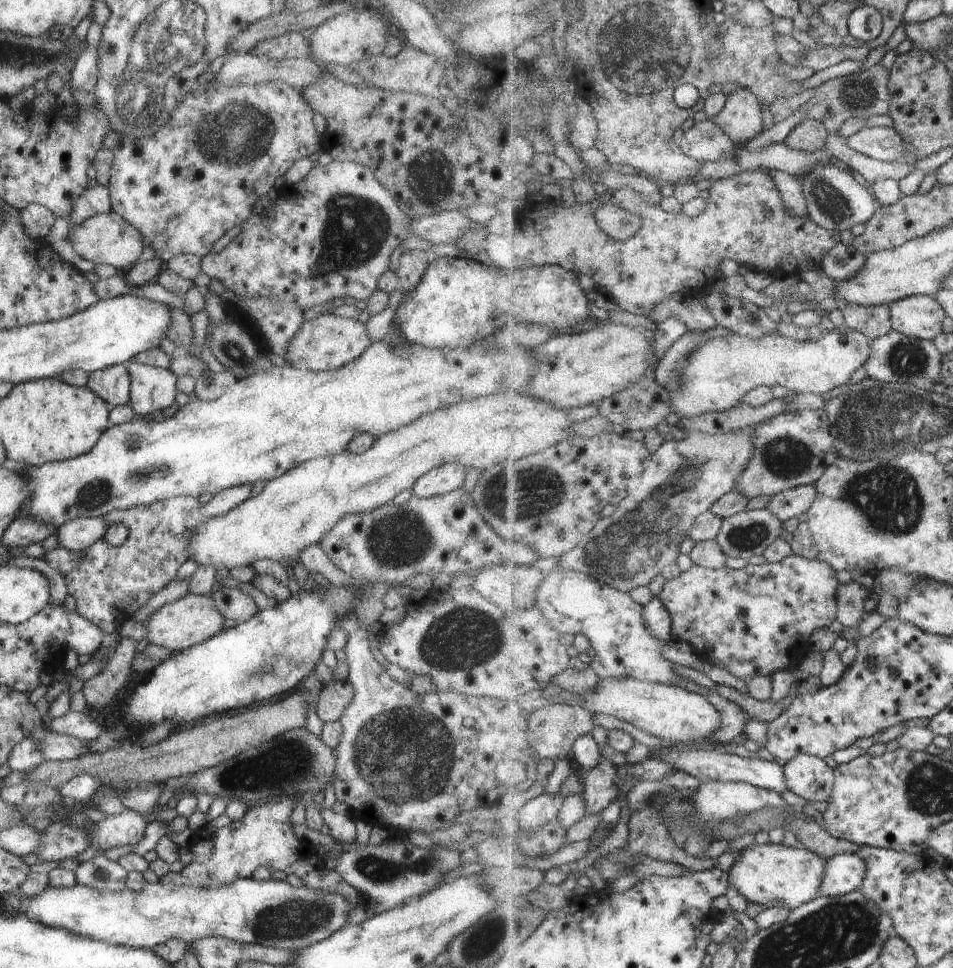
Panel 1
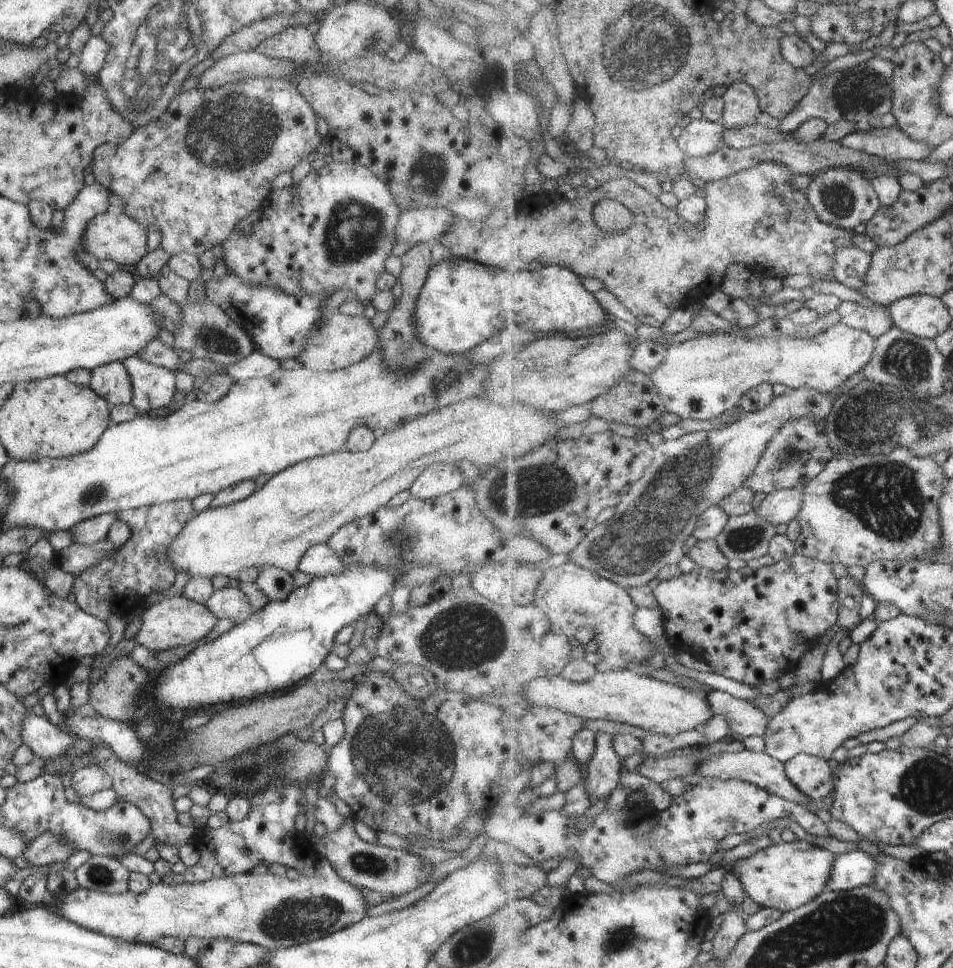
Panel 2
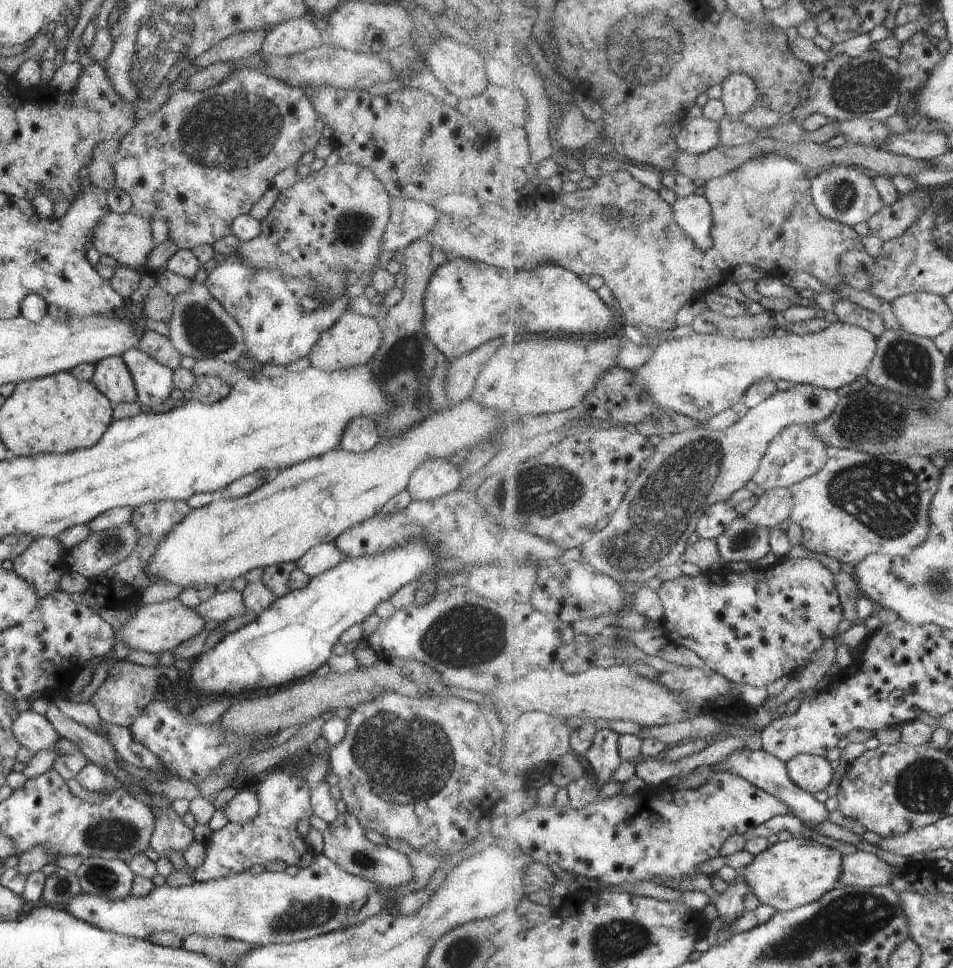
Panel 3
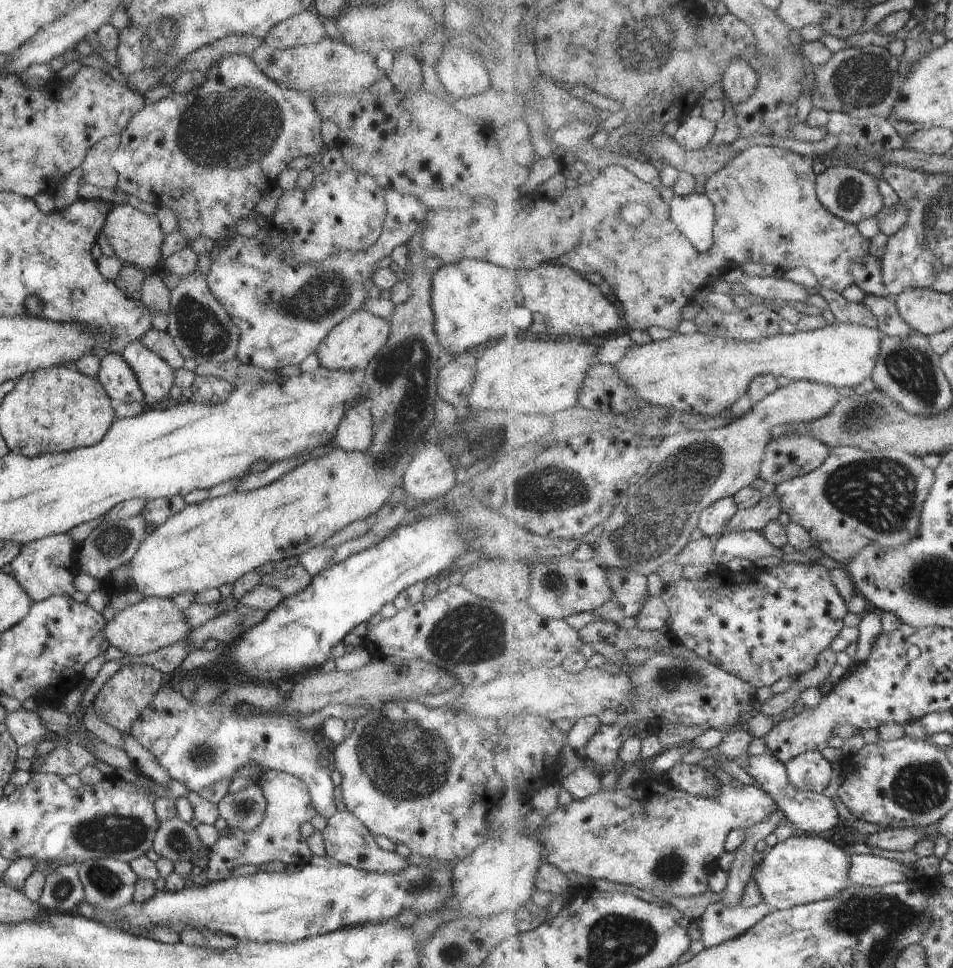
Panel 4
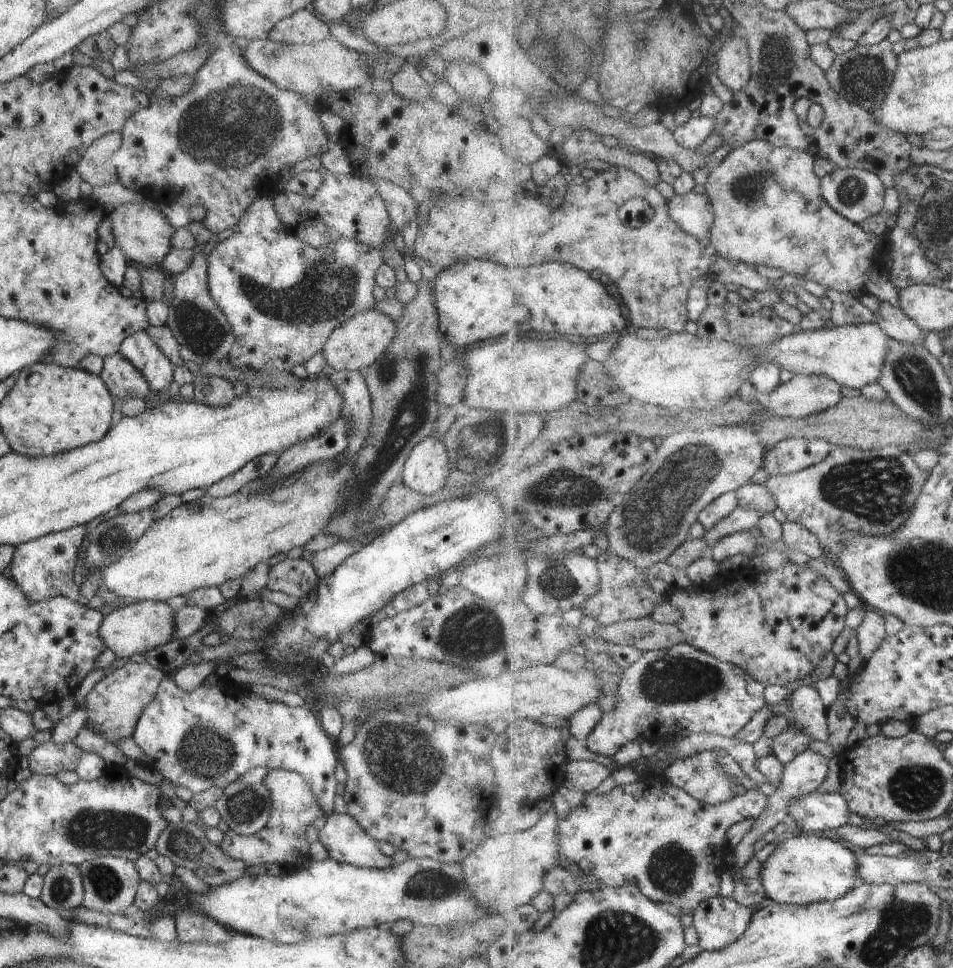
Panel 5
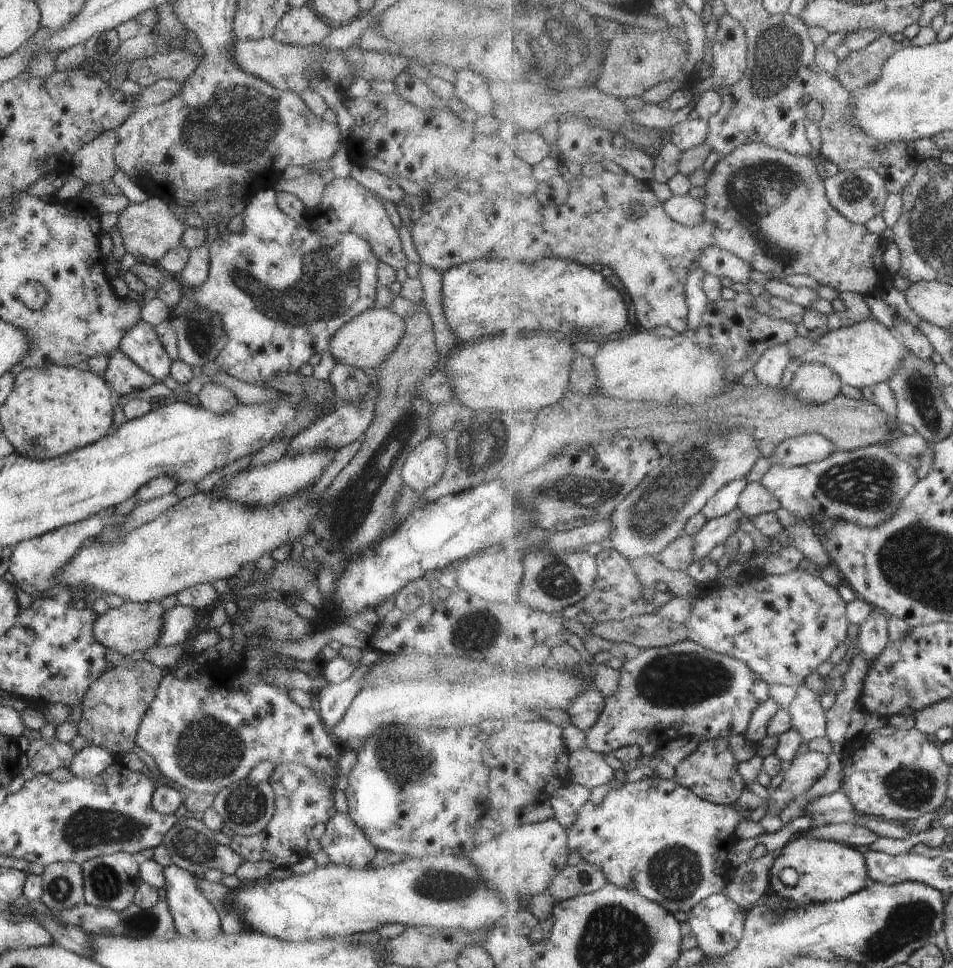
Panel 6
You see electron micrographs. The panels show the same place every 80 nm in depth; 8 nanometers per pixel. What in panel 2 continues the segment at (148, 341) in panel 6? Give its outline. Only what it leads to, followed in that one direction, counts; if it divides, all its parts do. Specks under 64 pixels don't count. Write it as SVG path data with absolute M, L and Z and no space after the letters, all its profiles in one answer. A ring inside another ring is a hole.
M135 355L121 360L132 386L130 403L139 414L153 408L167 406L171 402L174 388L174 371L156 367Z

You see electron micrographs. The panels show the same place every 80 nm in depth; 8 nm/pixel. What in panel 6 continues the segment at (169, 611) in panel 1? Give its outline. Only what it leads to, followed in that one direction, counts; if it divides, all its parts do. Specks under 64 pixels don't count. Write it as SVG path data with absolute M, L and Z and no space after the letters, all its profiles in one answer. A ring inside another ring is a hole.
M124 601L119 607L109 607L99 614L91 626L93 640L103 647L115 650L119 654L131 654L135 650L145 651L159 638L161 616L164 609L157 602L133 603Z

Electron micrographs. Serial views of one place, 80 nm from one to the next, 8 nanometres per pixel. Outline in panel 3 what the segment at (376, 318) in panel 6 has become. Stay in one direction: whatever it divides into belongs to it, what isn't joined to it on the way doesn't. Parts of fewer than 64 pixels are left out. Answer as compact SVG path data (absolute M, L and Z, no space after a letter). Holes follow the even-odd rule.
M343 311L331 326L318 334L305 357L311 367L327 372L362 365L369 362L375 354L381 342L381 335L382 328L377 325L375 318Z

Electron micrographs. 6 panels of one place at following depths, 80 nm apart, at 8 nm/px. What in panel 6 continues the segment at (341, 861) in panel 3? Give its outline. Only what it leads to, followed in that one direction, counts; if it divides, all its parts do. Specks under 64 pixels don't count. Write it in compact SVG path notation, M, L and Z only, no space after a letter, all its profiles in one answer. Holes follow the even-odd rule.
M335 812L325 823L319 845L333 864L364 868L375 857L376 848L353 823L348 813Z

